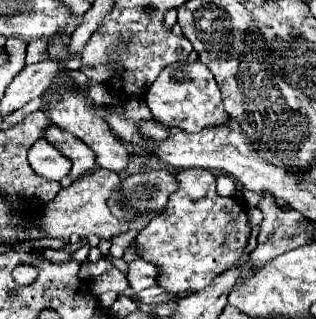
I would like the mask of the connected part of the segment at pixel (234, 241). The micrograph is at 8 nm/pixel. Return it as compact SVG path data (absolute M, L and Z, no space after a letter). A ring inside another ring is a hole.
M186 169L176 175L178 189L170 195L168 205L158 219L152 219L136 237L136 253L144 261L150 261L158 267L158 285L166 293L182 291L200 291L212 283L212 279L224 273L232 263L242 259L246 253L246 243L250 237L248 213L244 203L236 197L220 197L216 193L216 177L206 169Z

